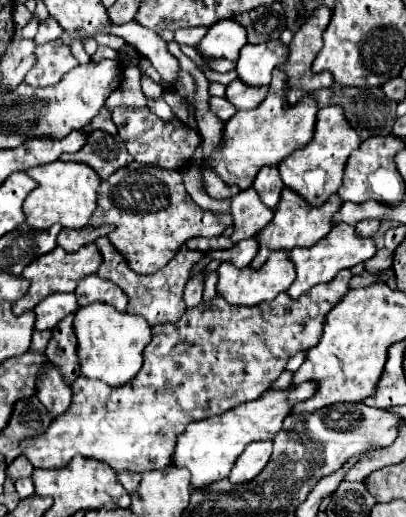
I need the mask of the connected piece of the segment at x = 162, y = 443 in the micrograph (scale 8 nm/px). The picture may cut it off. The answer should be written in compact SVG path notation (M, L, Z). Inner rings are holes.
M344 269L336 281L316 285L298 299L280 293L280 297L252 307L228 305L216 295L212 309L200 305L188 309L178 323L154 325L140 373L130 383L110 387L80 375L72 383L74 395L68 411L54 417L42 435L22 441L22 453L38 469L66 467L74 455L104 461L116 473L168 467L176 439L186 425L258 399L292 355L316 345L326 313L350 291L350 279L352 271Z

